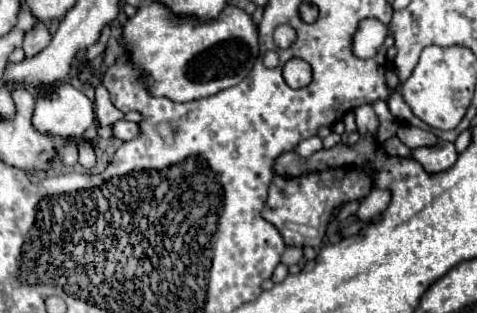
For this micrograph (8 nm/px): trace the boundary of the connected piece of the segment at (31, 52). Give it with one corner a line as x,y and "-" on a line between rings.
43,22
35,24
35,30
27,32
27,38
23,42
23,50
25,50
25,58
33,58
35,54
39,54
47,44
51,42
51,34
47,30
47,26

